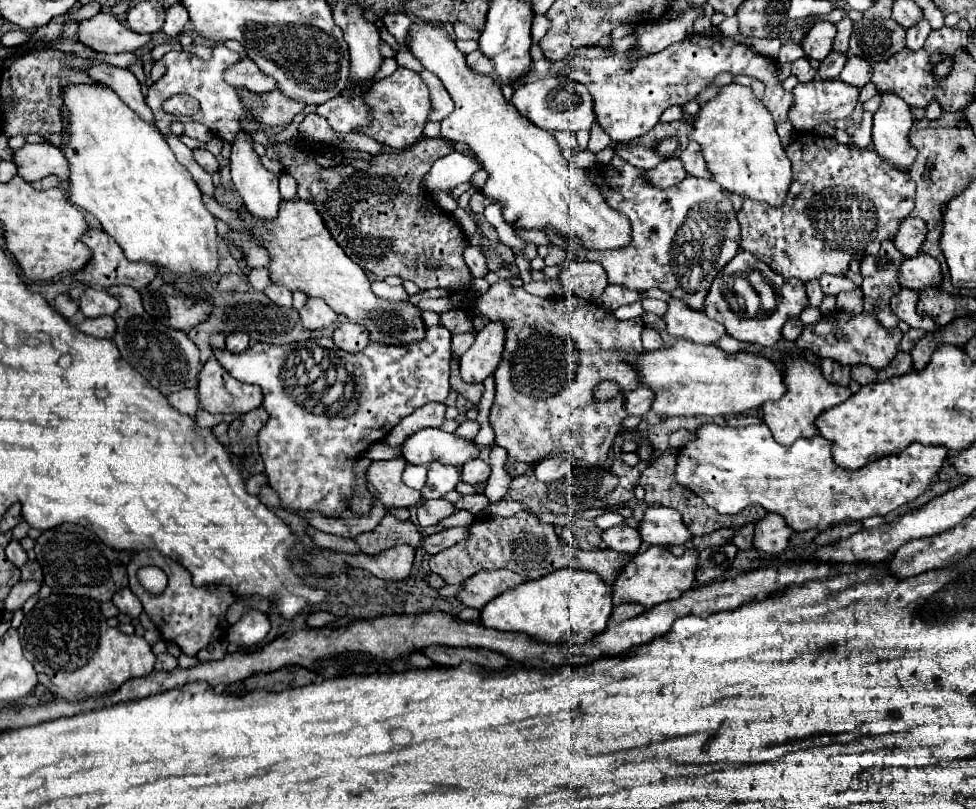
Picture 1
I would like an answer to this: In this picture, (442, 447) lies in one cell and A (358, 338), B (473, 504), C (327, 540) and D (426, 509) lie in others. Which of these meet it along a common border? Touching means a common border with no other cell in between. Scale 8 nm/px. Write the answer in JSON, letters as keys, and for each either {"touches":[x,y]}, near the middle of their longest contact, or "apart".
{"A":"apart","B":"apart","C":"apart","D":"apart"}

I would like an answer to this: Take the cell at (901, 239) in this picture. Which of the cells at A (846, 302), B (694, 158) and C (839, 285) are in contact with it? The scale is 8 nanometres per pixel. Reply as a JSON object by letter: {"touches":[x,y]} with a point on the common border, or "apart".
{"A":"apart","B":"apart","C":"apart"}

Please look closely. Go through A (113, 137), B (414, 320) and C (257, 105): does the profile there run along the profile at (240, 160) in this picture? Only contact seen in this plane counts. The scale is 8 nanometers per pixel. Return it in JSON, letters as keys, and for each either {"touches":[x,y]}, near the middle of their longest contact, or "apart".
{"A":"apart","B":{"touches":[263,219]},"C":"apart"}

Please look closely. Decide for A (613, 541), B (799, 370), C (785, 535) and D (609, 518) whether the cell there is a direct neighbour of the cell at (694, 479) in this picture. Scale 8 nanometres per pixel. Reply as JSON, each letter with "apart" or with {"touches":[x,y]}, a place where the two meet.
{"A":"apart","B":{"touches":[781,443]},"C":{"touches":[784,519]},"D":"apart"}

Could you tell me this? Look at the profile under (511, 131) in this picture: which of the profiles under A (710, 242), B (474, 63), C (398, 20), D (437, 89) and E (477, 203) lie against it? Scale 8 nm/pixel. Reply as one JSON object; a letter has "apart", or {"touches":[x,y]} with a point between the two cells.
{"A":{"touches":[614,209]},"B":{"touches":[472,70]},"C":{"touches":[410,34]},"D":{"touches":[446,91]},"E":{"touches":[486,196]}}

